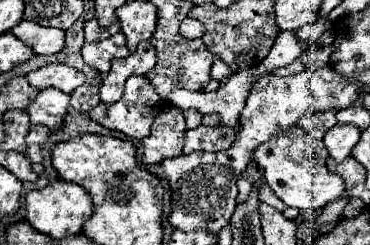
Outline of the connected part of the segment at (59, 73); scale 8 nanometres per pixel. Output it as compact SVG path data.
M44 65L36 71L30 71L28 81L34 89L46 89L46 87L56 87L64 93L72 93L76 87L84 83L84 75L68 65Z

